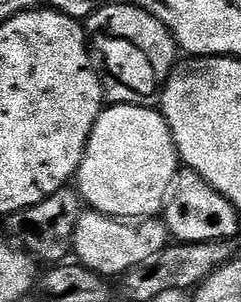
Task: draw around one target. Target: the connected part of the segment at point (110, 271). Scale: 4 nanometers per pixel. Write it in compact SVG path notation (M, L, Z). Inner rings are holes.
M86 209L78 216L78 223L71 243L71 254L80 265L96 274L104 276L109 280L120 279L122 274L126 274L131 268L139 268L139 264L147 264L155 256L159 256L170 245L171 239L169 229L165 227L164 221L160 217L138 218L136 220L126 220L124 218L108 218L105 214L100 214L98 210Z

